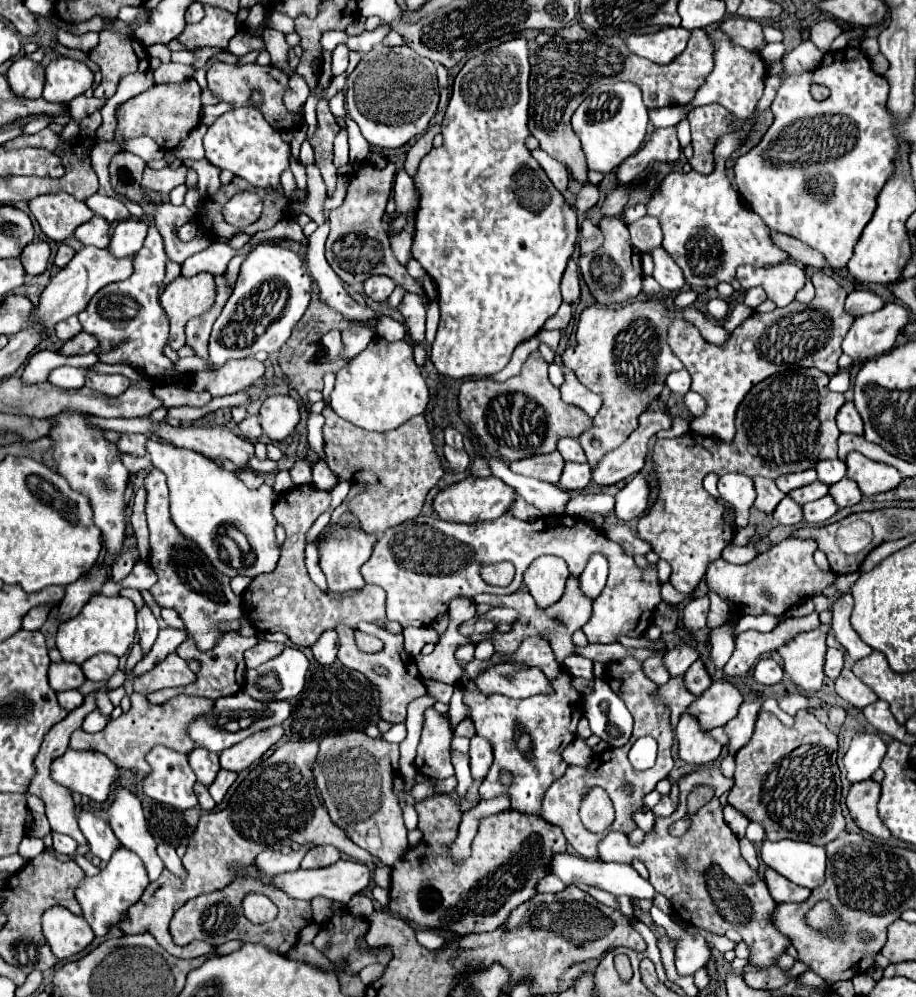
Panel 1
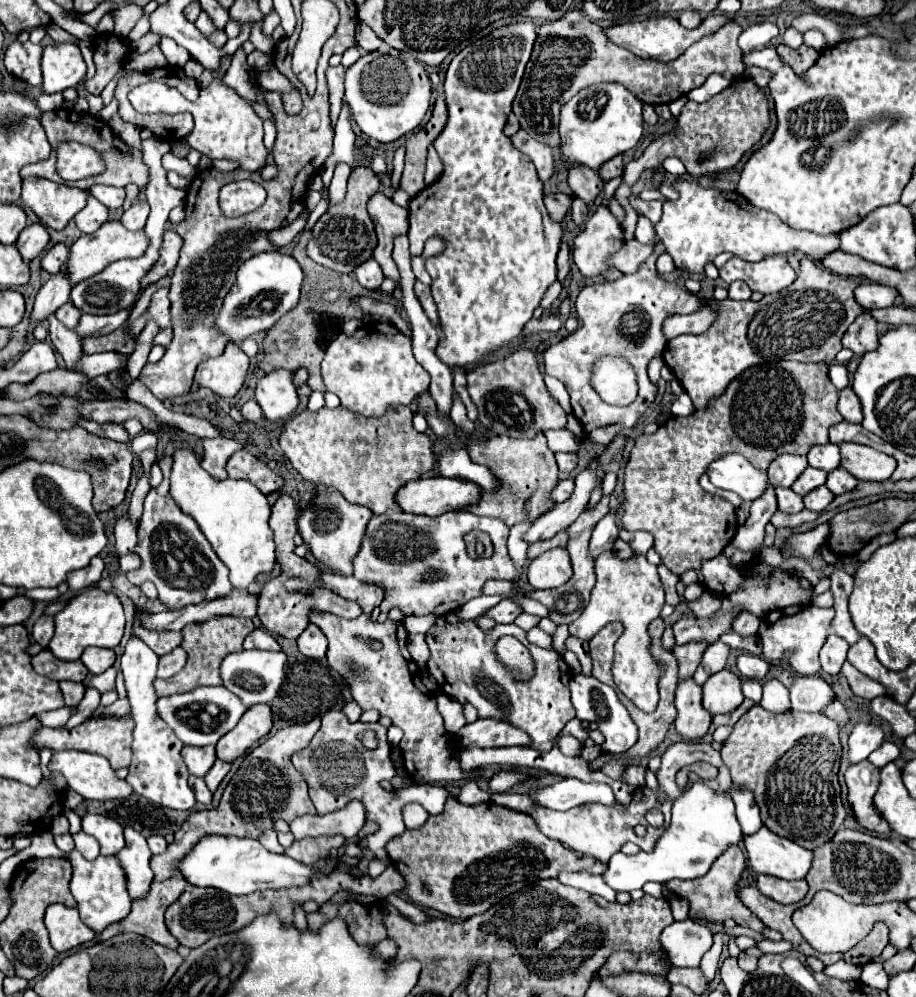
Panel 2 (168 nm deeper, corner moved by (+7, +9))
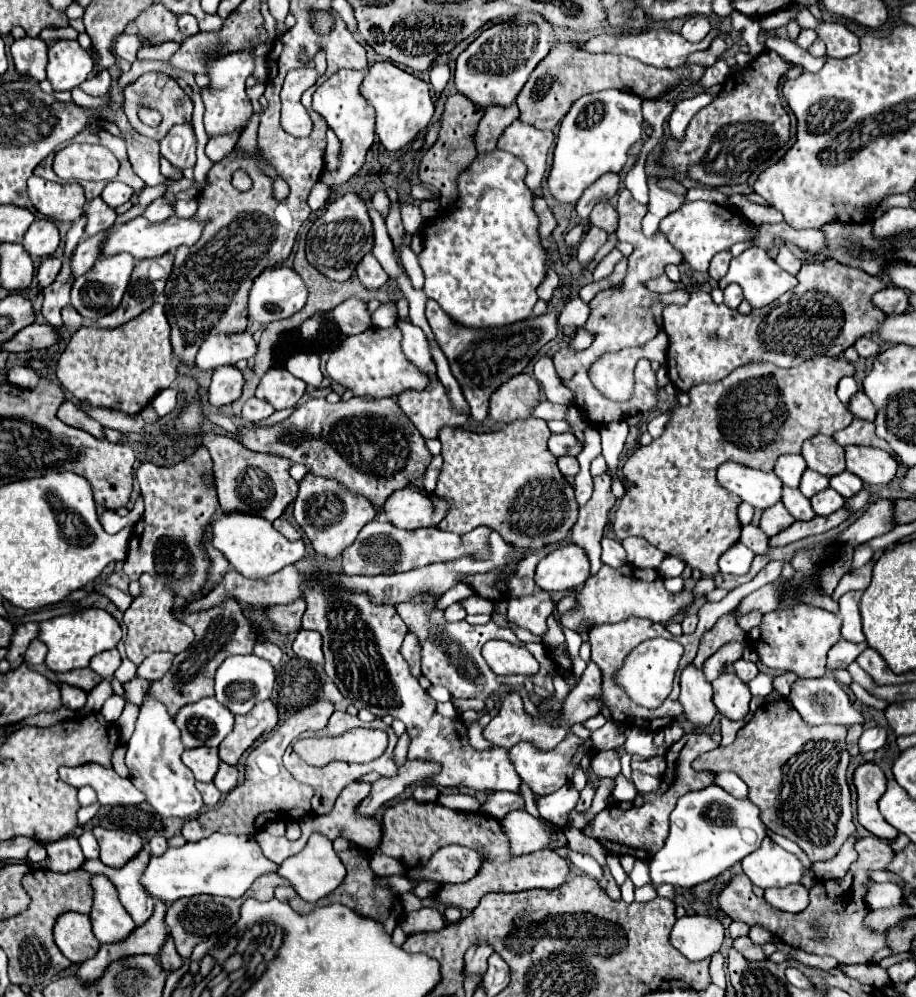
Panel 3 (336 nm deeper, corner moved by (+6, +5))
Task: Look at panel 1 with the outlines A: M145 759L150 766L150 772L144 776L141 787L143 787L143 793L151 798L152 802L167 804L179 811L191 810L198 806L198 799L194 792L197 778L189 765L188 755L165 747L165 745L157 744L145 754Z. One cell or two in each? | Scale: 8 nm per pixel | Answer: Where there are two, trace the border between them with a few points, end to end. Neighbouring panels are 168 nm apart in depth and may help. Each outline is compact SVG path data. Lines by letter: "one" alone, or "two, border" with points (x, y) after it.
A: one

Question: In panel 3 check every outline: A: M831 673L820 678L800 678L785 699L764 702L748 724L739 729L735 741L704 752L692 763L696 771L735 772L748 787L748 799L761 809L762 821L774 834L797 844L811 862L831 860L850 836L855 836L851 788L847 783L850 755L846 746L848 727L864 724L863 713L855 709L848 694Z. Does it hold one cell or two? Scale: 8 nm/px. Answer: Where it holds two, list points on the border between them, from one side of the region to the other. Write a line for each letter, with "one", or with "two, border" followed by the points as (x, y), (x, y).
A: two, border (785, 699), (809, 724), (842, 724), (847, 727)

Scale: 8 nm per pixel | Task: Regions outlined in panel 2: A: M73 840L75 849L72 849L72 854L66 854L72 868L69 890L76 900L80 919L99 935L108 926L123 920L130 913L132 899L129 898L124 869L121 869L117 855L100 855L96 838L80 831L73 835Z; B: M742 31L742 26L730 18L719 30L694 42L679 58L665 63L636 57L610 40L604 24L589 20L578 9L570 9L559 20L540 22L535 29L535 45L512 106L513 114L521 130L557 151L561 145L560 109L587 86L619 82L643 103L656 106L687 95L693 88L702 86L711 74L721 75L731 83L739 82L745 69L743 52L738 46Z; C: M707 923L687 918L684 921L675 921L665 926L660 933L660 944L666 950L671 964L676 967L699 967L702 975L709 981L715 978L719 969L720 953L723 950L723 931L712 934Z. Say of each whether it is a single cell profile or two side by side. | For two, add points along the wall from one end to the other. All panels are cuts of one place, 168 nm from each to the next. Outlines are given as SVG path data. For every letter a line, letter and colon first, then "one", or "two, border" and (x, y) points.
A: two, border (75, 849), (88, 860), (99, 855)
B: one
C: two, border (713, 935), (712, 943), (701, 956), (699, 966)

